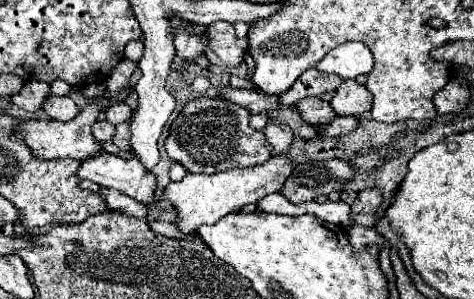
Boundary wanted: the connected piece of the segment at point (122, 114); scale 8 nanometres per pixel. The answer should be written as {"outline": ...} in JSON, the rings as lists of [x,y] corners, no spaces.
{"outline":[[[117,102],[117,104],[113,104],[113,106],[109,106],[107,110],[105,110],[105,114],[107,114],[107,122],[111,122],[111,124],[121,124],[121,122],[127,122],[129,118],[131,118],[131,108],[125,104],[125,102]]]}

